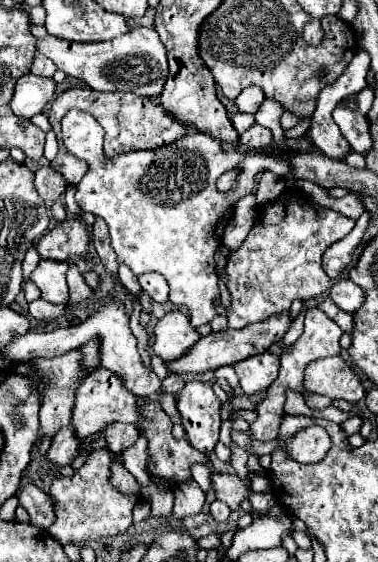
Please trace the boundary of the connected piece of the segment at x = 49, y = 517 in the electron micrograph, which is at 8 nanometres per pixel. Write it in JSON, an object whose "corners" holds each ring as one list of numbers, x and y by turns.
{"corners":[[27,484,17,494,19,504,27,510,29,522,41,530,47,530,55,522,55,502,49,494,45,494,41,488]]}

